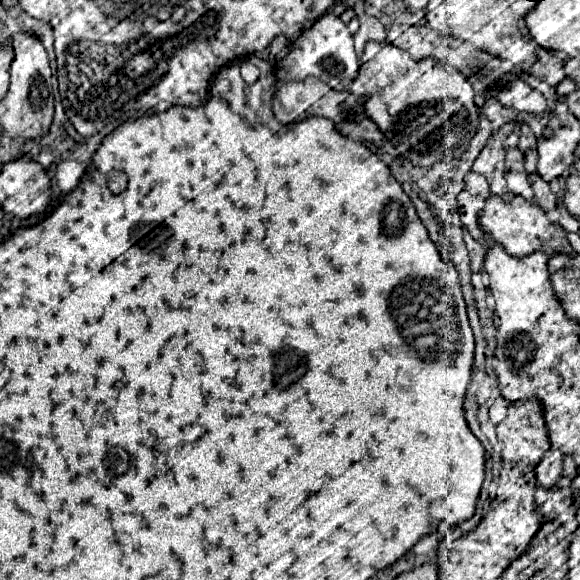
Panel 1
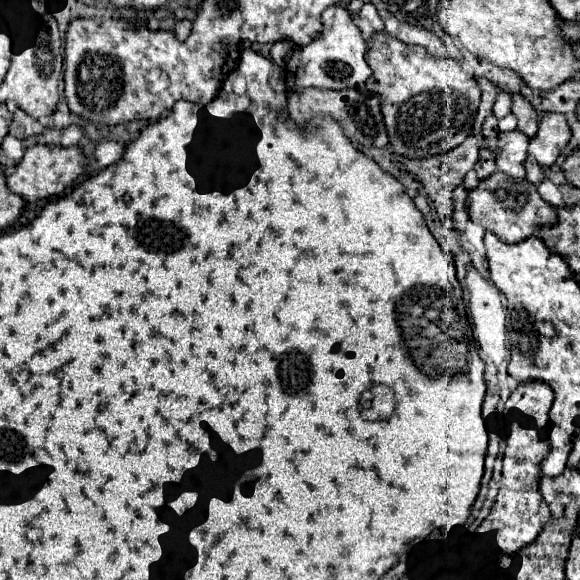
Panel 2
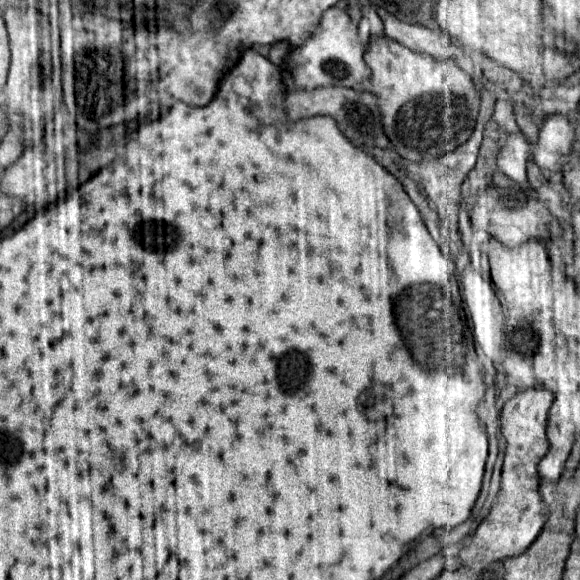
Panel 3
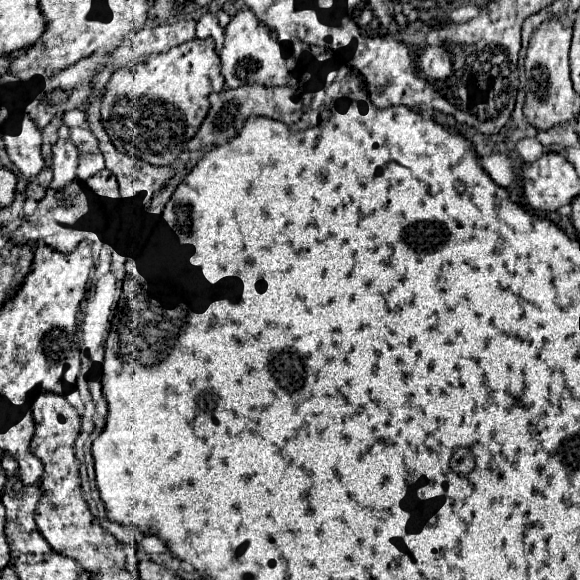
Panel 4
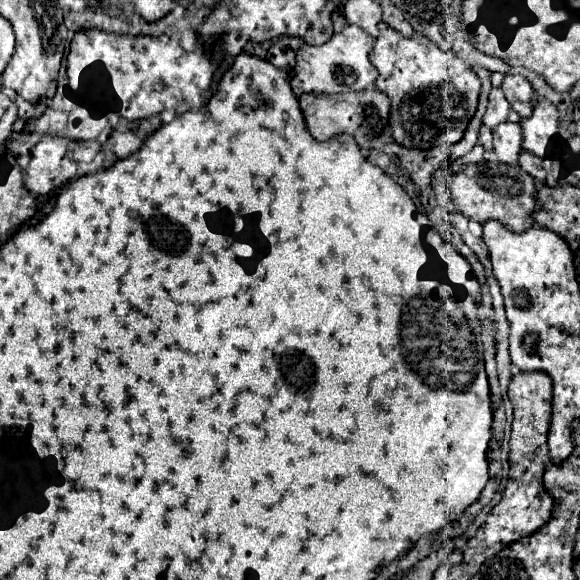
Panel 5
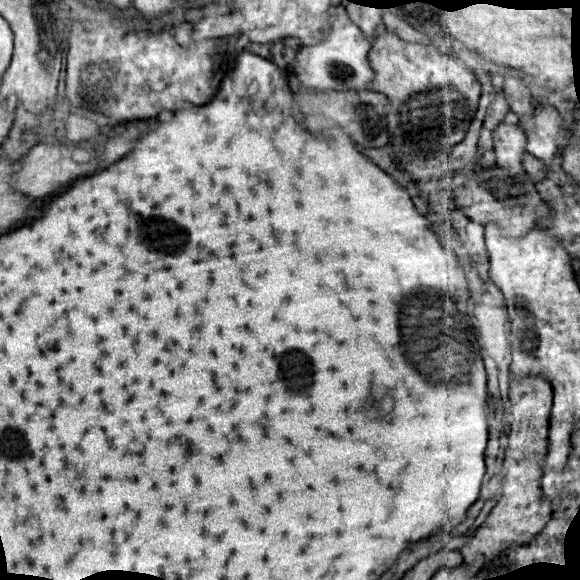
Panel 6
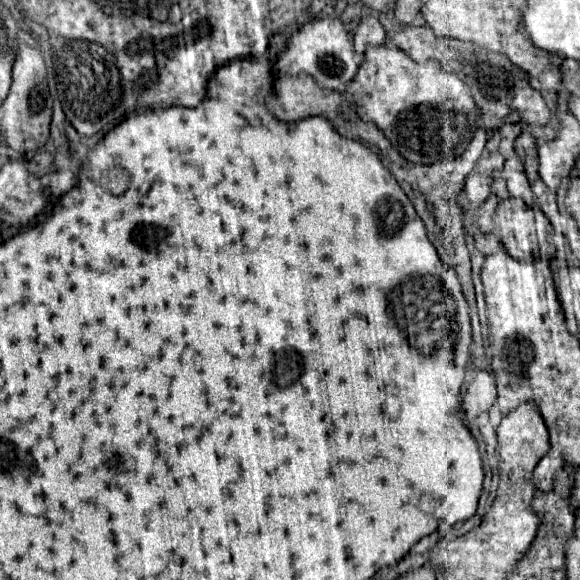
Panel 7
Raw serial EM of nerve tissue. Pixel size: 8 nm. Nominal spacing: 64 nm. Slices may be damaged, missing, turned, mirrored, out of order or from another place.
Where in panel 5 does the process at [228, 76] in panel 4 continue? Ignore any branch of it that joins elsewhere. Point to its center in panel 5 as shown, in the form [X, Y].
[342, 65]

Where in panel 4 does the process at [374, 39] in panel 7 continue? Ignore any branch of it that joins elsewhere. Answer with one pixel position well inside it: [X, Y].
[207, 25]

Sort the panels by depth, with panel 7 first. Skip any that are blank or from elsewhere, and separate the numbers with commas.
7, 1, 4, 3, 2, 6, 5

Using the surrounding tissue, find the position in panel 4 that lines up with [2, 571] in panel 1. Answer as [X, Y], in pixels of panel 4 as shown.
[577, 571]

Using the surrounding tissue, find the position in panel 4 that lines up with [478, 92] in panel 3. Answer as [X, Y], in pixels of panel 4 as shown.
[101, 92]

